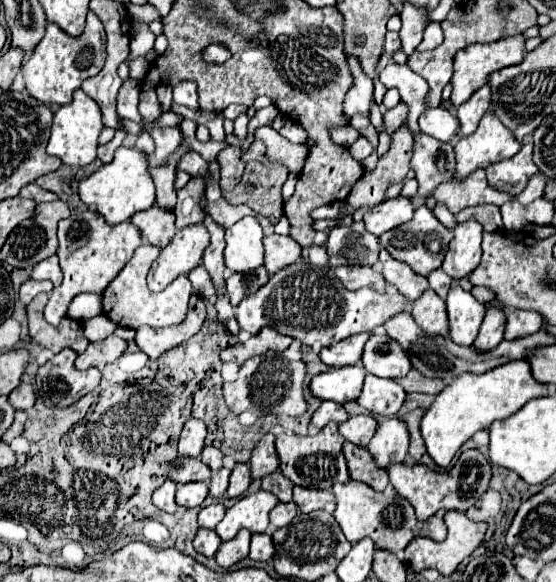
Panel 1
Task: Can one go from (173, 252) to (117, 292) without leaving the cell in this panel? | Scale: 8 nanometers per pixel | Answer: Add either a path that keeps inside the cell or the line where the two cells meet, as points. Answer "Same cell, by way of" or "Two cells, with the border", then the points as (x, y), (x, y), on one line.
Two cells, with the border (161, 249), (159, 257), (153, 263), (147, 277), (147, 284), (153, 292), (162, 292), (175, 278), (187, 274)

